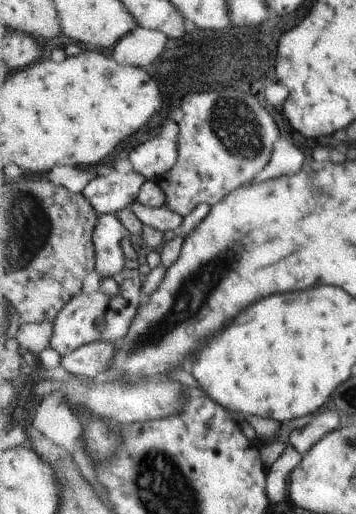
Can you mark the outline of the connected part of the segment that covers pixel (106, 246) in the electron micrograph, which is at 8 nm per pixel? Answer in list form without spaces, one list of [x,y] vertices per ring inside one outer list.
[[[116,213],[100,215],[94,239],[98,252],[97,272],[101,278],[123,272],[127,264],[127,256],[121,242],[131,234],[130,228]]]

